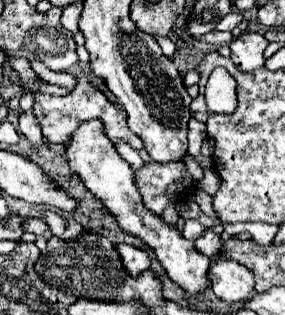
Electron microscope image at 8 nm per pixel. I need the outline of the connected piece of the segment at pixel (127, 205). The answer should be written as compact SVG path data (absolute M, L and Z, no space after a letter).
M85 120L83 124L79 124L79 128L75 130L75 136L71 136L71 140L67 144L67 158L69 158L71 170L75 170L81 176L83 184L117 218L119 226L125 232L139 236L155 252L155 258L167 270L169 278L183 288L183 292L197 294L197 292L203 292L211 284L207 278L211 260L207 256L203 256L201 252L197 252L195 244L191 240L185 240L175 226L165 224L163 220L159 220L159 216L155 216L153 212L147 212L143 208L141 196L139 196L137 186L135 186L133 170L117 154L111 140L107 140L107 134L105 134L101 120Z

